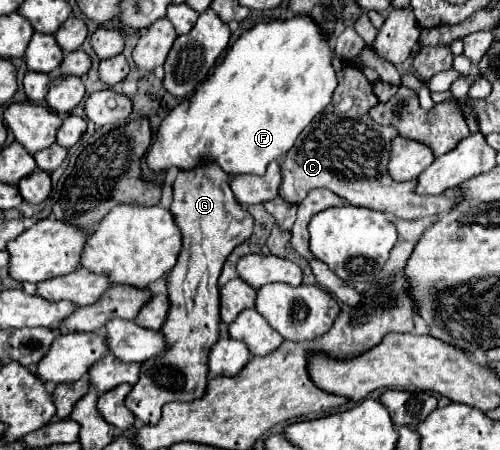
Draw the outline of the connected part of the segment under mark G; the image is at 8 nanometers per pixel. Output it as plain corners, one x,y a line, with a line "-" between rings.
201,164
191,170
181,170
177,174
177,180
173,184
173,204
171,212
177,220
177,226
183,234
183,248
179,252
175,268
171,268
167,278
169,288
169,300
171,300
171,312
167,318
167,324
163,324
161,332
167,336
167,350
159,354
157,358
151,358
143,362
143,372
139,376
139,382
133,386
133,390
125,398
125,406
135,414
137,420
141,420
147,426
153,426
161,418
161,408
167,402
193,402
199,400
199,396
207,390
207,374
209,374
209,352
211,346
219,340
219,274
227,260
227,256
233,252
235,246
243,244
251,232
253,232
253,216
235,200
235,194
229,186
229,176
219,168
219,164

